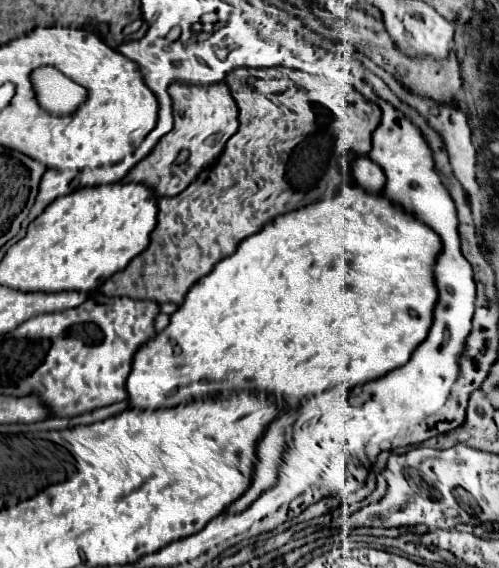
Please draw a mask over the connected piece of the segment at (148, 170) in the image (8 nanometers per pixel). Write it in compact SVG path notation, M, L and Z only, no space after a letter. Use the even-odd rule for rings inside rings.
M225 82L211 86L171 84L169 94L175 116L173 130L165 134L153 152L123 178L125 184L135 182L153 188L157 196L177 196L197 178L201 170L211 166L221 156L225 142L237 132L237 104Z

